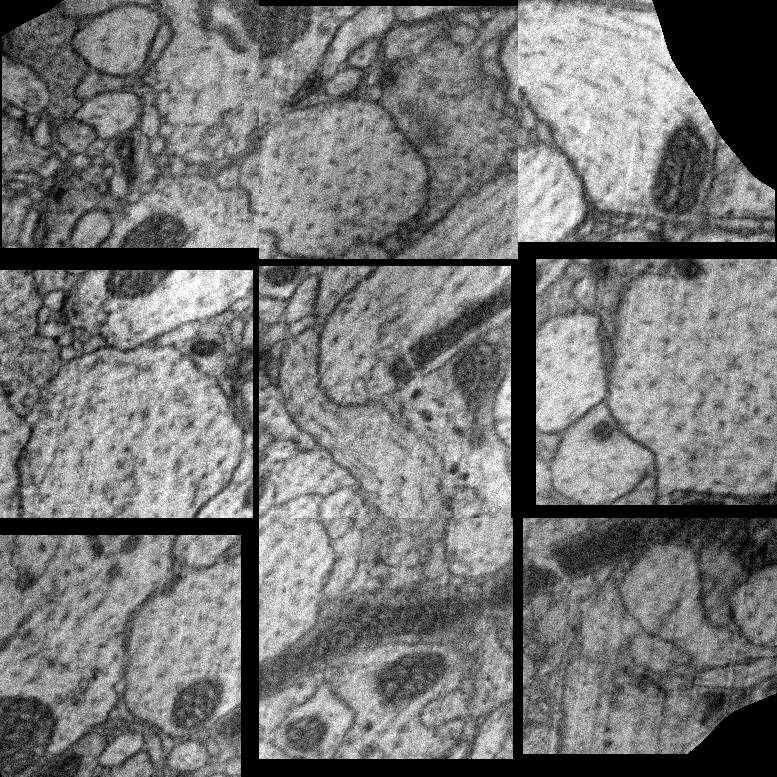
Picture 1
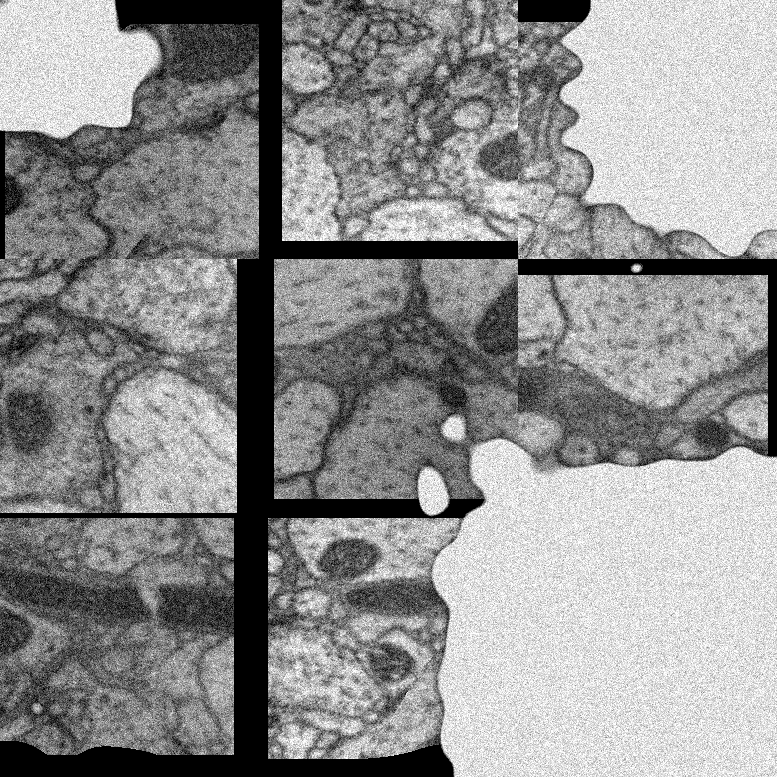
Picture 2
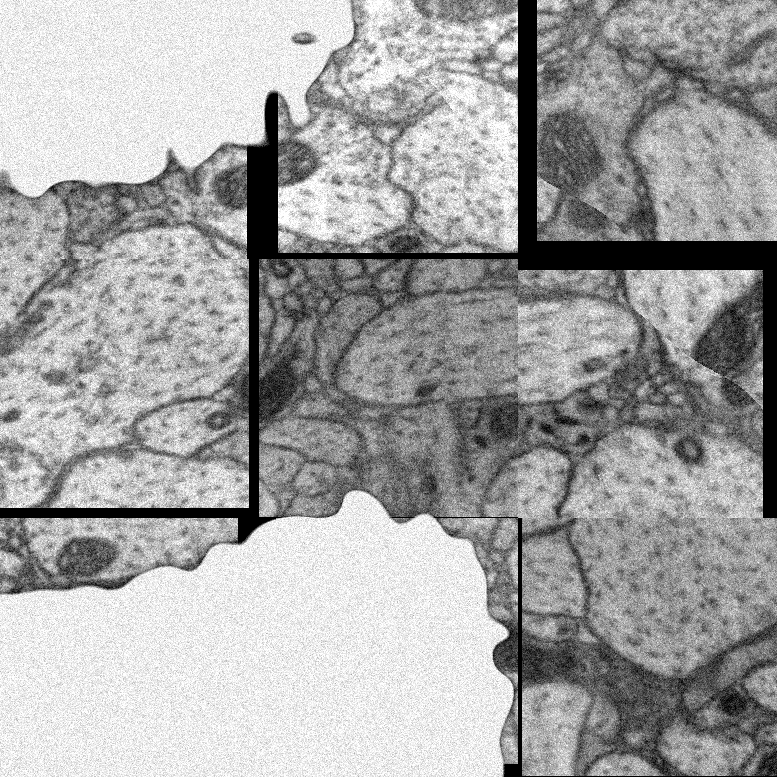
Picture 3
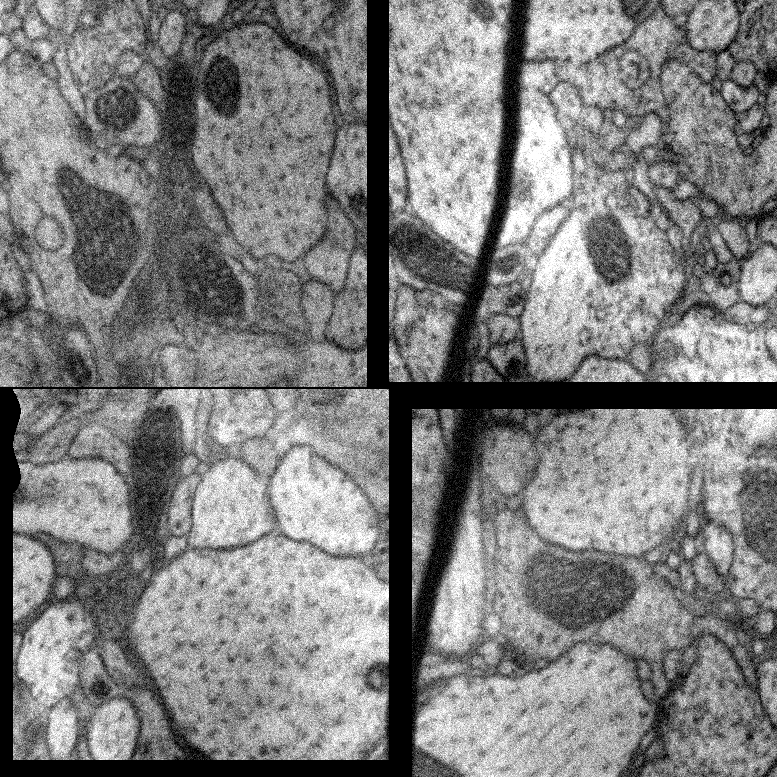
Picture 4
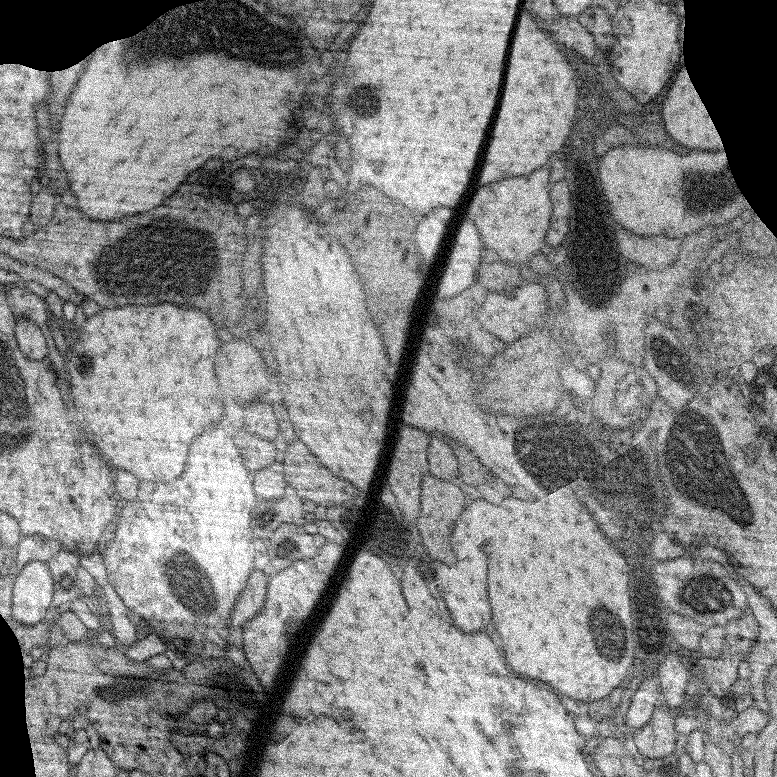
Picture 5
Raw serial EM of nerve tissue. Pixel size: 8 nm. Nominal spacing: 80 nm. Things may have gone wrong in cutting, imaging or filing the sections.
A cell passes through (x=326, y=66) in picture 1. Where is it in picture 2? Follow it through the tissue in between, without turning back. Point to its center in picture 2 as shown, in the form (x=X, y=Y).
(x=49, y=285)

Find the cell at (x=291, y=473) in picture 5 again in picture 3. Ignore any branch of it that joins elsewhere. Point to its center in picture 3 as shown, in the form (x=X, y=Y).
(x=336, y=328)

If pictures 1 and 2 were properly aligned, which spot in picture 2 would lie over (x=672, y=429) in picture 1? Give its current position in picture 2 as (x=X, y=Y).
(x=592, y=307)

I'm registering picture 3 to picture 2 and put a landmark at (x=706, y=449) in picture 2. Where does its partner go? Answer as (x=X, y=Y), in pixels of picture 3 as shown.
(x=724, y=721)

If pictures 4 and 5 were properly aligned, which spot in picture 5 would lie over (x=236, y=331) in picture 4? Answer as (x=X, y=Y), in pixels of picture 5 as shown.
(x=516, y=418)

